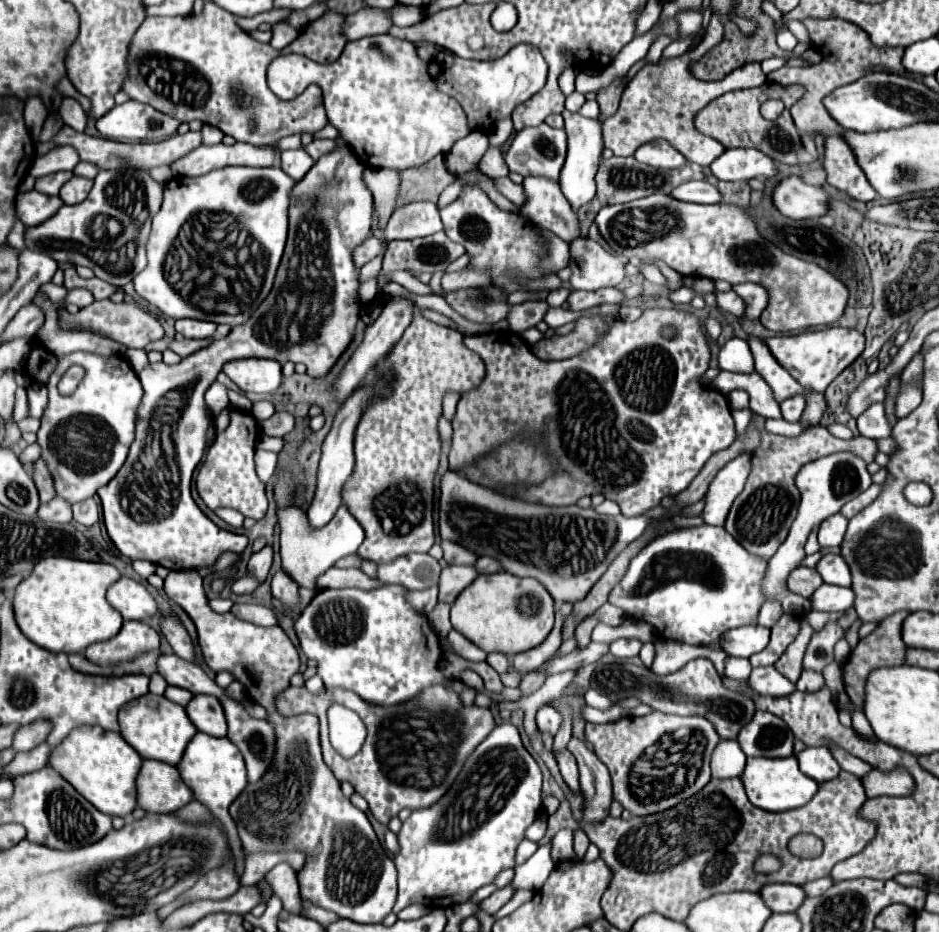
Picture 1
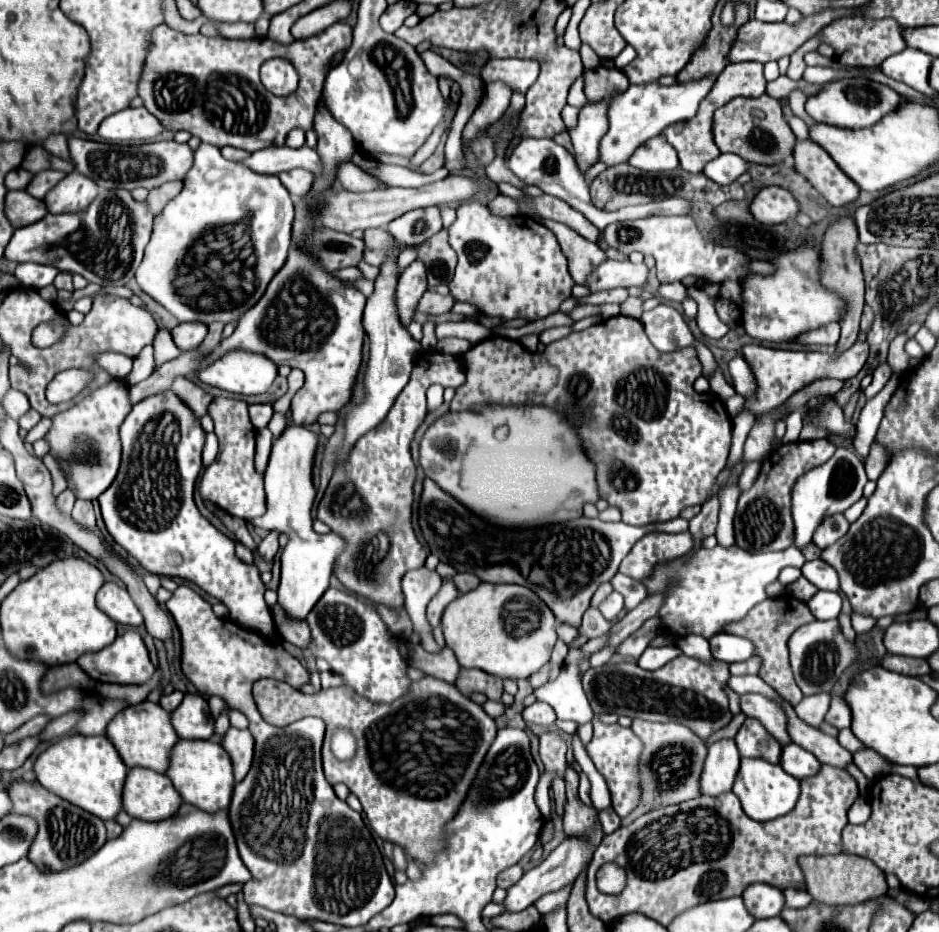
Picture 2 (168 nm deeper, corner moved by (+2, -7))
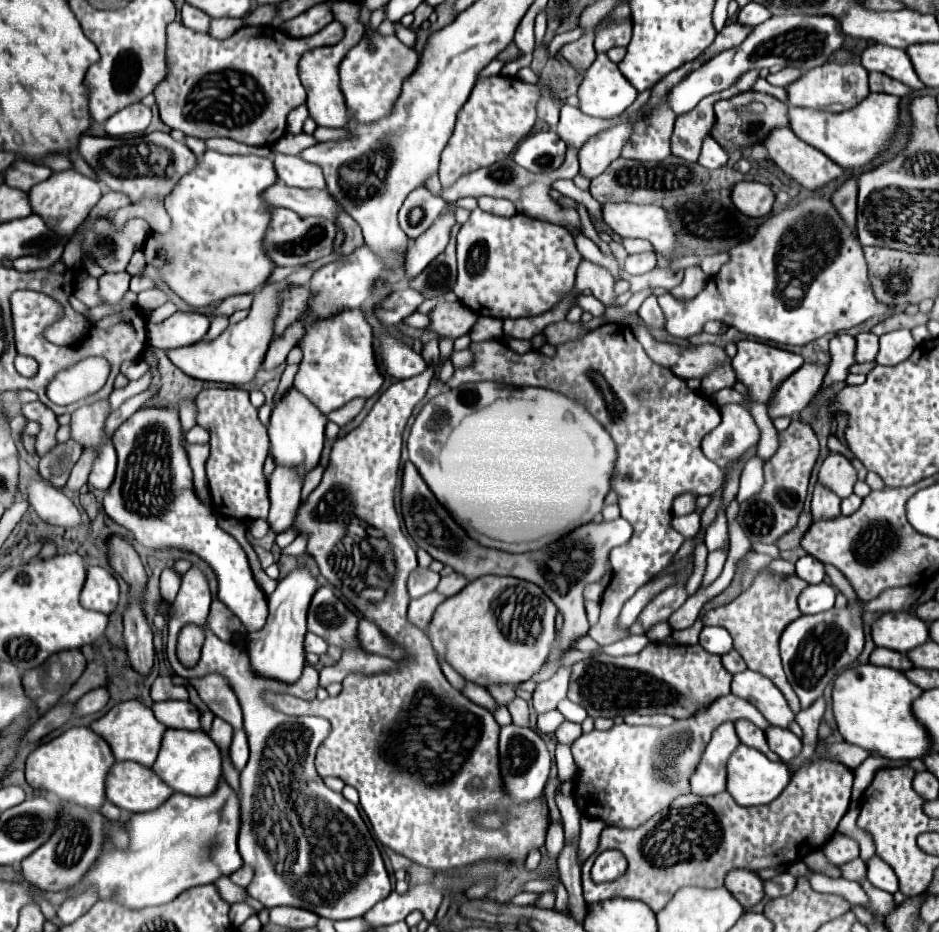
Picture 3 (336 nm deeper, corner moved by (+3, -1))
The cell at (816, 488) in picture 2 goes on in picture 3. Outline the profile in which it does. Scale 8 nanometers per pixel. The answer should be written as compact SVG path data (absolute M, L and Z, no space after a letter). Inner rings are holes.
M830 453L820 467L818 479L826 487L830 487L840 499L846 499L852 495L852 487L856 483L856 471L844 455Z

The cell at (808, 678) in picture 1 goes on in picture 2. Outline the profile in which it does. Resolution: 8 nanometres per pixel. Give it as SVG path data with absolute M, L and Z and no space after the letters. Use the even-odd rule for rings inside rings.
M825 693L809 695L809 697L803 697L799 701L799 705L795 705L793 709L795 709L795 713L797 713L799 719L803 719L811 727L817 727L825 719L825 713L829 709L829 701L831 701L831 697L825 695Z

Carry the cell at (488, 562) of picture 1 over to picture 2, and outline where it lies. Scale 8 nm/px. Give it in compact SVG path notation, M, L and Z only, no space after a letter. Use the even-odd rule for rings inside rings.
M457 573L453 577L453 581L455 581L459 593L469 593L469 591L473 591L481 583L481 579L477 575L473 575L473 573Z

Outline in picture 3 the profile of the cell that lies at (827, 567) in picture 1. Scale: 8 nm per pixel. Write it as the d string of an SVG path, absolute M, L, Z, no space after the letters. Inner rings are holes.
M804 555L796 561L796 575L804 579L806 583L820 583L826 577L824 565L818 559L814 559L812 555Z

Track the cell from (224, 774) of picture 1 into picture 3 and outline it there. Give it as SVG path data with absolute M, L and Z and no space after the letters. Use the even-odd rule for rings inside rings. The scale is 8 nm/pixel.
M168 729L162 737L160 753L156 763L152 765L156 775L170 785L176 793L186 793L194 797L204 797L210 795L218 779L222 775L222 759L220 759L220 749L216 743L204 733L204 731L188 731L188 729Z

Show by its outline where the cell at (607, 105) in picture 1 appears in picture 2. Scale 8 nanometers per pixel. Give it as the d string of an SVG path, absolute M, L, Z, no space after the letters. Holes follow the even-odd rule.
M599 65L597 69L591 71L585 69L583 75L585 75L585 95L589 103L599 103L605 101L607 97L621 95L631 85L627 75L617 67L609 69L605 65Z

